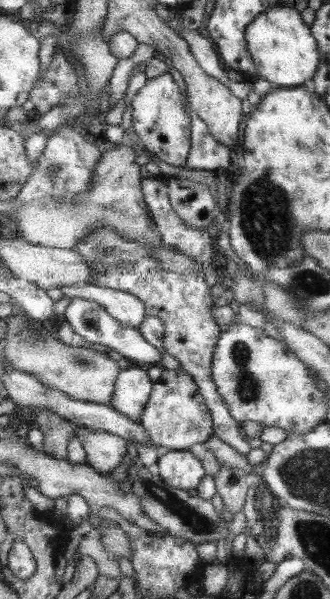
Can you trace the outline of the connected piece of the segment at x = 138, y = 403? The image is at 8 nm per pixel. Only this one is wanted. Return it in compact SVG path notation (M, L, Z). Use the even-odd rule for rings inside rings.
M136 366L124 369L117 383L117 393L111 405L122 412L128 419L139 422L145 407L149 403L148 397L153 393L152 381L146 371Z

